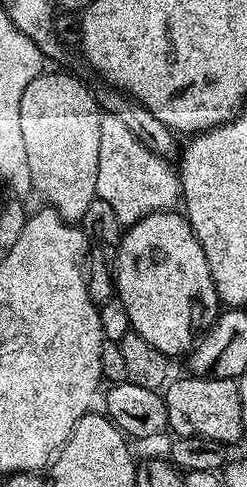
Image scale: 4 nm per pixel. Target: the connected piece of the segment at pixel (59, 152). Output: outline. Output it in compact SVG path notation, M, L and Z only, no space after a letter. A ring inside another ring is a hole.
M43 71L25 87L20 117L34 192L40 193L47 200L44 202L66 221L82 222L89 203L93 203L97 196L97 150L101 148L101 110L91 90L82 80L78 81L67 73Z

